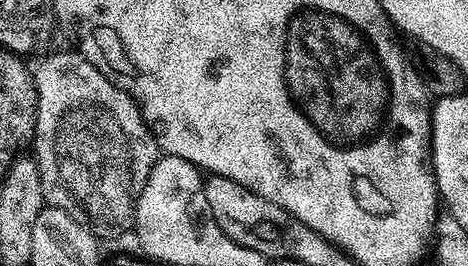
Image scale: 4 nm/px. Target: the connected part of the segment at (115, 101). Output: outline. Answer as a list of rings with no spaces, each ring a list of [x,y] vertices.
[[[77,51],[53,53],[46,55],[51,57],[43,56],[38,69],[33,70],[38,110],[34,116],[32,156],[38,162],[43,202],[68,211],[72,219],[86,226],[99,239],[133,230],[140,191],[144,191],[144,183],[148,183],[148,175],[160,156],[156,139],[146,126],[138,104],[103,70]]]

